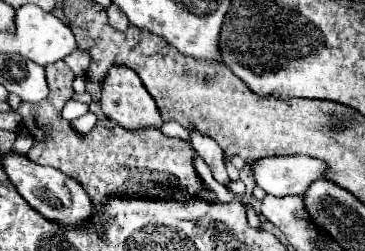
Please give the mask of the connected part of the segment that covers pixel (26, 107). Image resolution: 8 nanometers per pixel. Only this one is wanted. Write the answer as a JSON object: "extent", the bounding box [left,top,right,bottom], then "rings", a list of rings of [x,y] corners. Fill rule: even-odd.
{"extent":[18,61,208,211],"rings":[[[64,61],[46,65],[46,81],[50,93],[44,101],[36,105],[22,101],[18,107],[18,113],[24,115],[24,125],[34,123],[34,127],[38,127],[44,135],[32,145],[32,149],[28,151],[28,159],[38,165],[50,165],[66,173],[68,177],[74,177],[86,189],[98,211],[110,197],[160,199],[178,193],[182,195],[182,199],[204,199],[208,189],[204,187],[202,177],[196,173],[196,151],[188,141],[170,139],[156,127],[130,131],[118,127],[118,123],[110,119],[102,119],[100,123],[96,123],[90,133],[78,133],[68,121],[62,119],[62,107],[74,95],[72,69]]]}

